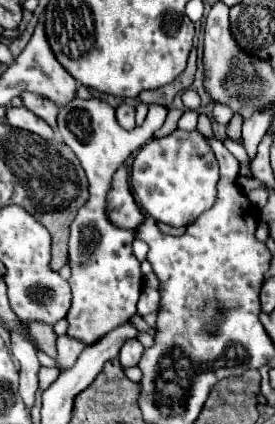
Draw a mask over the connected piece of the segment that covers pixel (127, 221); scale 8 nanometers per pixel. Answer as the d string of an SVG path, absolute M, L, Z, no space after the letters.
M122 168L116 170L116 174L112 176L112 186L108 190L108 206L106 214L108 220L124 230L136 232L138 226L144 224L144 214L140 212L140 208L136 206L132 194L130 194L130 186L128 186L128 176L122 176Z

